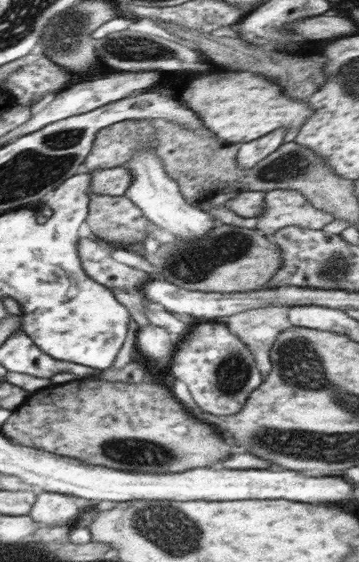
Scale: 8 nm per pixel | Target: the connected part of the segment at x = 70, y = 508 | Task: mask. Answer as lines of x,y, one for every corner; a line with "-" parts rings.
44,491
39,495
30,516
43,525
67,526
81,512
79,499
75,494
50,493

